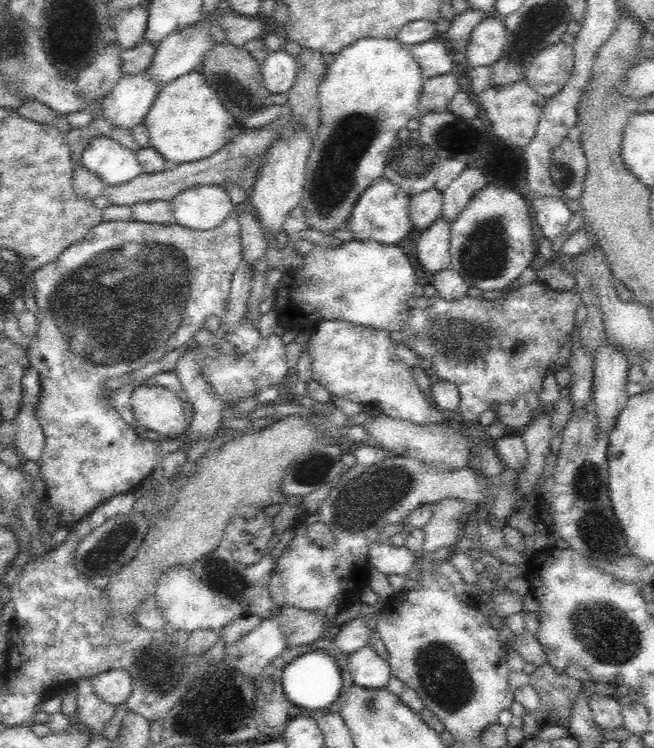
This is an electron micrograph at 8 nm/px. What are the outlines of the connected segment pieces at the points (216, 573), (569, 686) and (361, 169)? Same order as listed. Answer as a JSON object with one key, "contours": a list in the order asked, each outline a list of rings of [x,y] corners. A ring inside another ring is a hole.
{"contours":[[[[221,548],[212,550],[212,553],[206,554],[198,561],[194,561],[190,567],[198,574],[204,586],[208,586],[216,593],[246,605],[247,614],[256,614],[264,619],[272,619],[279,613],[279,607],[271,601],[268,589],[274,562],[275,560],[270,555],[270,552],[266,552],[260,562],[244,566],[242,563],[235,563],[232,560],[231,553]]],[[[548,662],[536,667],[529,677],[529,685],[538,693],[539,698],[539,709],[531,714],[536,729],[552,724],[568,726],[581,683],[569,677],[565,671],[556,670]]],[[[361,38],[335,54],[334,62],[328,66],[328,74],[317,90],[319,125],[305,164],[300,205],[308,229],[320,230],[330,239],[334,230],[348,225],[360,195],[376,180],[383,178],[388,153],[398,132],[406,127],[408,120],[421,116],[418,103],[423,81],[422,70],[411,55],[410,48],[396,39]]]]}

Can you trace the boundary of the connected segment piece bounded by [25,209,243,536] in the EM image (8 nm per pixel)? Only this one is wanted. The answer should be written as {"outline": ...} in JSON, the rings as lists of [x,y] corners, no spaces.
{"outline":[[[237,209],[232,210],[216,228],[210,230],[189,229],[176,222],[140,222],[134,218],[125,221],[103,220],[99,225],[89,230],[88,234],[80,242],[76,242],[76,244],[72,244],[72,246],[68,246],[66,250],[63,250],[63,253],[55,261],[33,272],[34,284],[36,285],[35,298],[36,305],[38,305],[39,330],[34,341],[25,346],[30,368],[37,370],[40,375],[41,396],[35,406],[35,414],[45,434],[45,445],[40,458],[37,460],[39,482],[43,484],[42,495],[37,501],[37,510],[47,536],[61,527],[68,530],[74,528],[80,520],[94,512],[104,501],[110,500],[110,498],[118,496],[118,494],[126,494],[138,490],[142,481],[147,476],[152,475],[156,465],[161,463],[160,446],[162,446],[162,440],[154,441],[148,439],[147,436],[138,434],[117,411],[110,408],[109,400],[104,398],[104,389],[106,389],[104,388],[104,381],[131,373],[147,362],[161,359],[171,350],[186,350],[186,348],[193,345],[195,334],[204,328],[207,318],[212,315],[218,315],[228,300],[232,276],[238,270],[242,260],[243,252],[240,233],[241,226]]]}

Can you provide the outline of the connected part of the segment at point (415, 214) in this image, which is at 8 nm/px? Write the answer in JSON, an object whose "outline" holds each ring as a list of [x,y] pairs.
{"outline":[[[437,188],[411,196],[408,203],[409,217],[413,228],[426,230],[441,217],[443,196]]]}

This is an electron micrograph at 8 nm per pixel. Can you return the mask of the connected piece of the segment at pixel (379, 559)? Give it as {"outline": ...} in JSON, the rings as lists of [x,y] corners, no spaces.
{"outline":[[[378,542],[371,546],[368,562],[385,575],[414,575],[420,554],[415,554],[404,544],[400,548],[388,542]]]}

